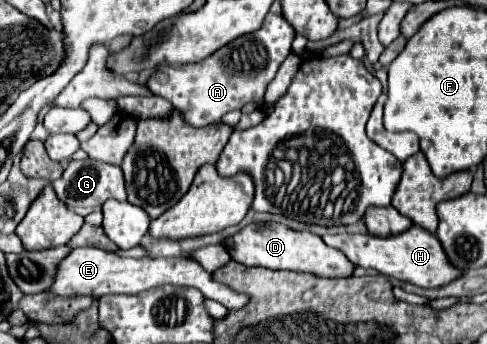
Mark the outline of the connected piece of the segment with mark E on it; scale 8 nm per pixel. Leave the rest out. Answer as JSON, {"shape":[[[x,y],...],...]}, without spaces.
{"shape":[[[79,247],[73,249],[61,263],[55,273],[55,281],[51,285],[51,293],[61,297],[77,297],[77,295],[91,295],[95,299],[103,295],[115,295],[115,293],[143,293],[147,289],[159,287],[159,285],[179,285],[179,287],[195,287],[205,297],[219,301],[227,309],[241,309],[247,303],[245,295],[231,293],[227,285],[221,285],[211,279],[211,273],[207,273],[195,259],[177,259],[177,257],[161,257],[161,259],[123,259],[115,253],[97,249],[97,247]]]}

